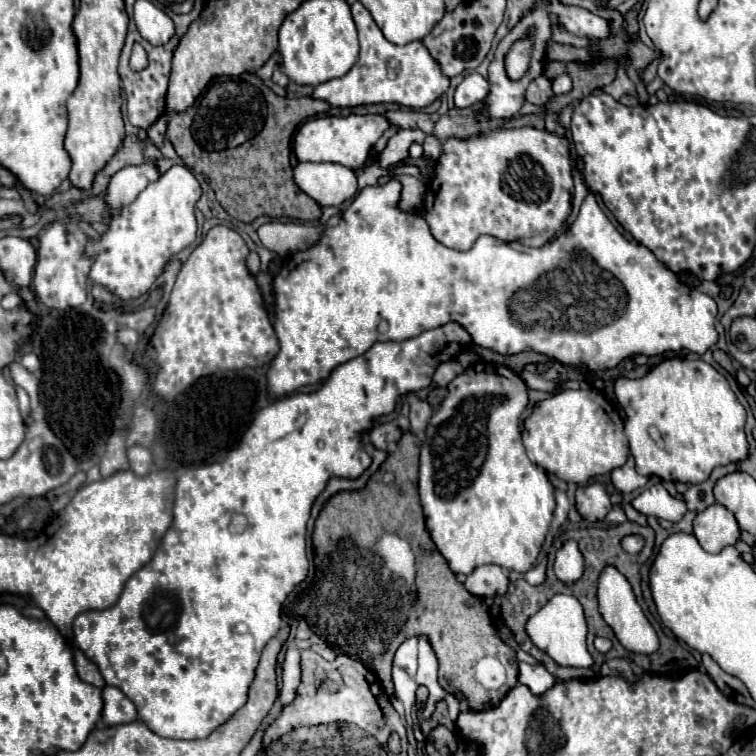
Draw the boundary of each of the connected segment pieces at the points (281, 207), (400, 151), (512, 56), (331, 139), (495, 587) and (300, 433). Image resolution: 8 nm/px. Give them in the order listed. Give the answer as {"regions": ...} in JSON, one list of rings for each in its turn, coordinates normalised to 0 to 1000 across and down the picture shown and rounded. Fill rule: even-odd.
{"regions":[[[[323,97],[320,104],[341,115],[349,128],[354,131],[354,160],[344,179],[339,179],[333,187],[325,187],[323,192],[312,197],[296,197],[288,202],[275,202],[265,197],[251,176],[257,142],[243,149],[222,149],[222,187],[228,187],[233,202],[241,208],[243,218],[259,229],[267,229],[278,237],[278,247],[286,253],[288,269],[296,274],[296,279],[304,282],[304,287],[333,295],[339,287],[354,284],[354,287],[384,287],[397,292],[421,292],[426,284],[423,271],[410,263],[399,250],[389,242],[389,229],[384,218],[384,187],[392,173],[392,168],[418,152],[434,149],[439,142],[431,134],[415,131],[415,128],[397,128],[397,131],[381,131],[368,128],[360,118],[349,112],[349,107],[341,99]]],[[[540,171],[540,173],[526,173],[526,176],[521,176],[521,179],[513,184],[508,200],[503,202],[503,210],[500,210],[503,221],[505,221],[505,224],[516,224],[516,221],[532,216],[534,210],[540,210],[540,194],[542,194],[548,187],[561,189],[561,184],[563,184],[563,177],[558,176],[556,171]]],[[[704,44],[690,49],[690,52],[685,52],[677,60],[677,65],[672,67],[672,75],[667,78],[672,104],[685,107],[688,102],[693,102],[693,97],[698,97],[698,86],[701,86],[701,75],[704,75],[704,60],[706,60]]],[[[460,152],[460,155],[423,155],[405,160],[392,181],[389,181],[389,200],[394,213],[434,213],[450,216],[463,224],[476,224],[489,202],[489,194],[505,181],[513,171],[513,163],[505,152]]],[[[635,747],[614,769],[616,779],[630,790],[667,787],[672,771],[672,761],[661,747]]],[[[590,427],[585,433],[561,438],[553,446],[545,446],[545,448],[537,448],[537,451],[529,451],[529,454],[526,451],[497,454],[481,470],[447,483],[437,493],[437,499],[429,504],[423,517],[386,520],[386,522],[365,528],[352,541],[347,541],[339,549],[339,554],[333,557],[325,575],[320,578],[317,589],[312,594],[307,594],[294,612],[288,612],[288,615],[280,612],[280,615],[249,620],[241,628],[235,628],[233,644],[230,644],[233,657],[230,657],[230,673],[228,673],[228,679],[230,679],[228,694],[217,705],[212,724],[204,731],[204,737],[183,758],[177,758],[169,766],[169,771],[167,771],[153,800],[135,806],[135,808],[127,808],[127,806],[111,808],[95,824],[98,853],[103,858],[108,858],[122,877],[130,880],[130,885],[132,885],[132,890],[135,890],[135,896],[143,906],[156,909],[164,919],[169,919],[175,925],[175,930],[183,938],[185,954],[190,954],[198,967],[204,967],[212,975],[225,975],[225,978],[267,978],[267,975],[275,975],[288,959],[294,959],[299,951],[304,951],[325,930],[328,909],[333,903],[336,885],[339,885],[341,872],[344,872],[344,861],[370,835],[370,829],[376,824],[372,817],[376,792],[405,763],[407,739],[405,739],[405,729],[402,729],[402,713],[405,713],[405,692],[410,687],[410,671],[413,671],[418,655],[426,652],[426,647],[431,644],[431,636],[439,628],[468,634],[489,615],[489,602],[476,594],[476,573],[487,570],[492,565],[492,554],[497,549],[516,546],[524,536],[524,528],[532,520],[566,512],[569,504],[571,504],[571,493],[574,493],[577,483],[582,483],[585,478],[601,475],[603,467],[608,464],[611,454],[622,454],[622,443],[606,427]],[[421,583],[429,583],[429,589],[423,591]]]]}

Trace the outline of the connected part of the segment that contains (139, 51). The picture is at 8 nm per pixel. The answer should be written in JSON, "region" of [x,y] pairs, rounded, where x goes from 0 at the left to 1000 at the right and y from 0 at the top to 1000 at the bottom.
{"region":[[[179,57],[175,62],[171,85],[177,94],[187,94],[196,86],[193,67],[184,57]]]}

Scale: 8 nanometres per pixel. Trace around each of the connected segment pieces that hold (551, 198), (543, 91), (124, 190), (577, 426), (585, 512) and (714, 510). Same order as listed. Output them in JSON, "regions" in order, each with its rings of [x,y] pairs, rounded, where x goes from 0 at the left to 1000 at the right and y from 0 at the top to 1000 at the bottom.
{"regions":[[[[709,168],[653,171],[619,187],[593,184],[585,189],[585,205],[579,210],[577,234],[571,237],[561,263],[558,287],[582,321],[606,332],[619,332],[638,308],[653,311],[661,319],[688,319],[725,303],[738,306],[754,284],[757,255],[757,197],[746,179]]],[[[714,99],[712,104],[706,104],[701,110],[701,115],[698,115],[698,120],[694,123],[694,130],[696,134],[709,136],[712,142],[717,142],[730,126],[733,123],[730,123],[730,115],[728,115],[728,104],[720,102],[720,99]]],[[[190,216],[183,221],[164,221],[159,224],[143,245],[138,269],[143,276],[161,276],[164,271],[175,269],[180,258],[201,239],[206,239],[212,231],[201,216]]],[[[746,515],[712,530],[704,549],[693,554],[690,583],[704,612],[738,628],[743,636],[759,639],[775,639],[783,631],[804,628],[833,604],[823,554],[817,552],[815,560],[794,536],[794,520],[783,520],[783,515]]],[[[788,636],[780,642],[767,642],[762,649],[762,671],[767,681],[778,689],[794,689],[810,673],[810,663],[802,639]]],[[[944,665],[921,681],[918,708],[934,729],[950,731],[955,724],[971,721],[979,713],[979,697],[958,668]]]]}

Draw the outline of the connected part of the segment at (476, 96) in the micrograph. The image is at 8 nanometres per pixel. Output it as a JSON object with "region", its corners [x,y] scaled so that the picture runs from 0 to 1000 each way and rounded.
{"region":[[[622,97],[614,102],[614,107],[603,115],[601,123],[601,139],[614,144],[614,142],[624,142],[630,136],[635,136],[643,126],[646,126],[648,115],[646,107],[635,99],[635,97]]]}

